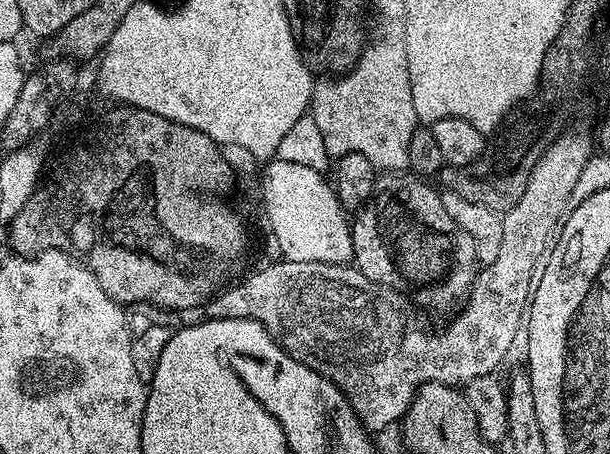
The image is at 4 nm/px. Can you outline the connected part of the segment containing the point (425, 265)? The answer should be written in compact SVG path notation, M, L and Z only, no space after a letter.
M383 172L376 177L370 198L359 207L351 222L353 262L358 270L369 276L369 280L406 294L416 307L428 306L431 310L438 306L458 307L470 294L480 263L473 240L453 224L443 207L442 193L430 184L411 172Z

